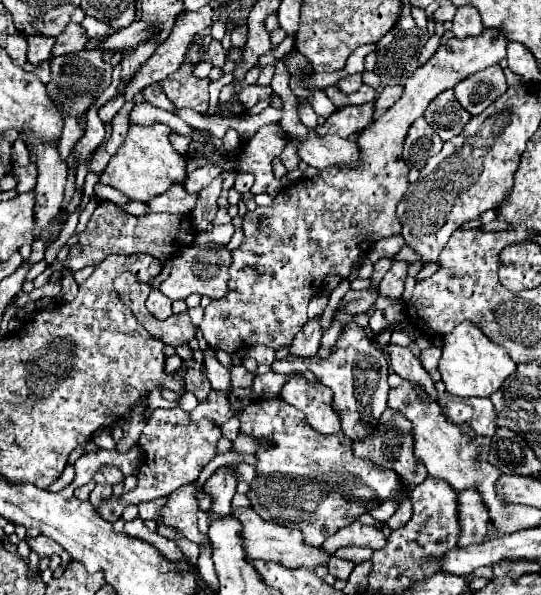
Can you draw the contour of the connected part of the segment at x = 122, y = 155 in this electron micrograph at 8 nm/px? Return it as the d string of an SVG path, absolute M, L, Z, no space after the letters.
M130 124L130 130L126 134L126 140L118 148L118 152L110 158L108 166L100 174L100 182L106 186L116 188L130 200L152 200L156 194L162 194L172 186L172 182L182 184L186 180L186 158L176 154L168 140L170 128L164 124L152 124L152 126L138 126Z

